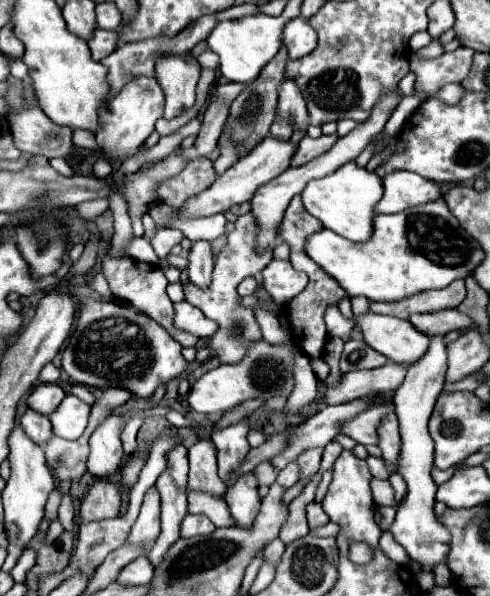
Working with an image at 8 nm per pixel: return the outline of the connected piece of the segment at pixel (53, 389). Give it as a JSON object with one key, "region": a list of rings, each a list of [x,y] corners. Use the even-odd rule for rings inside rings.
{"region":[[[41,383],[27,397],[27,405],[31,409],[43,413],[43,415],[49,415],[49,413],[53,413],[59,407],[63,397],[65,397],[65,391],[59,385],[55,385],[55,383],[47,383],[45,385],[45,383]]]}

